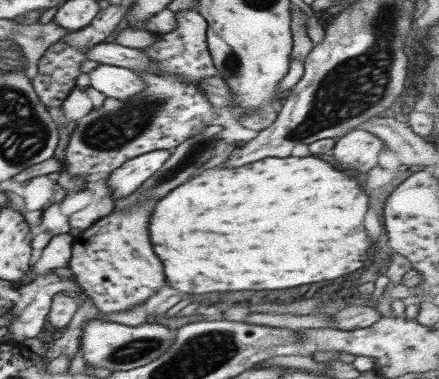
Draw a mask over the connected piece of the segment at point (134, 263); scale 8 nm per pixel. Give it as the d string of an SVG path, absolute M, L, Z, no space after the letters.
M141 199L129 209L112 210L73 238L67 268L100 316L138 306L164 285L162 263L153 252L147 228L156 201Z

